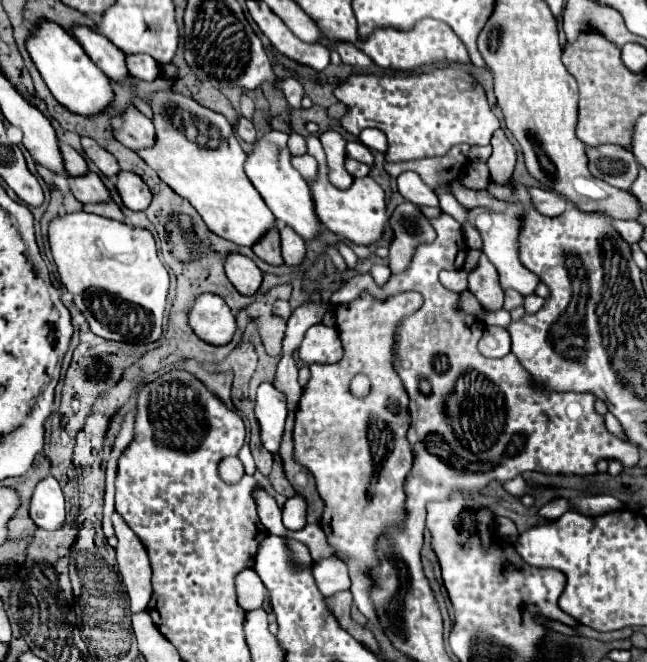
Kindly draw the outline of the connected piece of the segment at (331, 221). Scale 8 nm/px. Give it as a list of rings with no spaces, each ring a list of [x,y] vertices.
[[[307,136],[307,152],[317,160],[319,164],[319,176],[317,180],[309,182],[309,188],[311,188],[311,196],[313,196],[313,204],[315,204],[315,212],[317,212],[317,218],[321,220],[323,226],[327,226],[333,234],[337,236],[343,236],[355,244],[361,244],[361,246],[369,246],[373,242],[377,242],[383,234],[383,226],[387,222],[387,214],[385,214],[385,194],[381,190],[381,186],[365,176],[365,178],[359,178],[353,182],[351,188],[347,190],[339,190],[335,188],[329,178],[327,178],[327,160],[325,160],[325,152],[323,152],[323,146],[319,142],[317,136]]]

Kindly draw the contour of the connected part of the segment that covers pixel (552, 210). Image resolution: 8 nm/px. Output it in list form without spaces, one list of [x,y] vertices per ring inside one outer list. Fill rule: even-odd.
[[[531,188],[531,200],[533,200],[533,206],[539,214],[551,216],[551,218],[563,214],[565,206],[567,206],[565,198],[557,196],[555,192],[549,192],[545,188]]]

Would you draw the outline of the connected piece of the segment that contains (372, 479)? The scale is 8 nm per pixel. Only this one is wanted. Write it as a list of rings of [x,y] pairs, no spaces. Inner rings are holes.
[[[401,292],[399,296],[389,296],[387,300],[375,300],[369,294],[357,296],[353,302],[339,304],[333,310],[335,326],[339,332],[339,338],[343,342],[343,358],[335,364],[313,364],[311,366],[311,380],[301,396],[301,402],[297,406],[295,414],[295,430],[293,430],[293,444],[295,444],[295,462],[307,468],[315,482],[317,492],[325,504],[323,516],[321,516],[321,528],[329,540],[329,544],[337,550],[337,556],[347,564],[349,576],[351,576],[351,594],[357,604],[357,608],[373,622],[377,624],[373,602],[369,600],[371,592],[371,580],[369,570],[377,566],[375,558],[375,542],[377,536],[389,526],[399,524],[403,520],[403,504],[405,504],[405,492],[403,484],[405,478],[413,466],[413,452],[407,440],[409,430],[409,398],[405,396],[405,388],[395,376],[393,370],[393,340],[395,340],[395,328],[401,318],[417,312],[421,308],[423,300],[417,292]],[[355,374],[365,374],[371,380],[371,392],[365,398],[355,398],[349,390],[349,382]]]

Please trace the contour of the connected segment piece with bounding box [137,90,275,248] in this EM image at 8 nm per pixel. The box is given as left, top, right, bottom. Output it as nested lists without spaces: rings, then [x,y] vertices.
[[[171,90],[155,92],[151,96],[151,110],[155,144],[137,154],[173,192],[193,204],[213,234],[251,248],[269,228],[275,226],[275,218],[245,176],[243,164],[247,154],[235,138],[235,128],[223,114]]]

